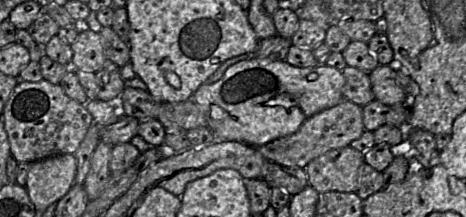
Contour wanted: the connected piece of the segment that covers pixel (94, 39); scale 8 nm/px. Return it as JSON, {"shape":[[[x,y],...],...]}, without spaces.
{"shape":[[[90,29],[79,33],[71,44],[73,58],[71,68],[86,72],[98,72],[108,60],[105,56],[100,32]]]}

